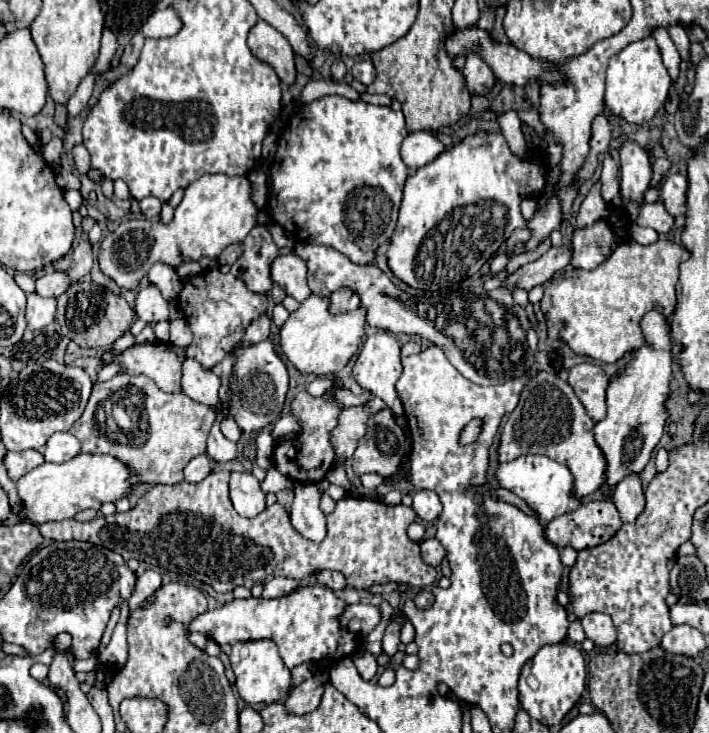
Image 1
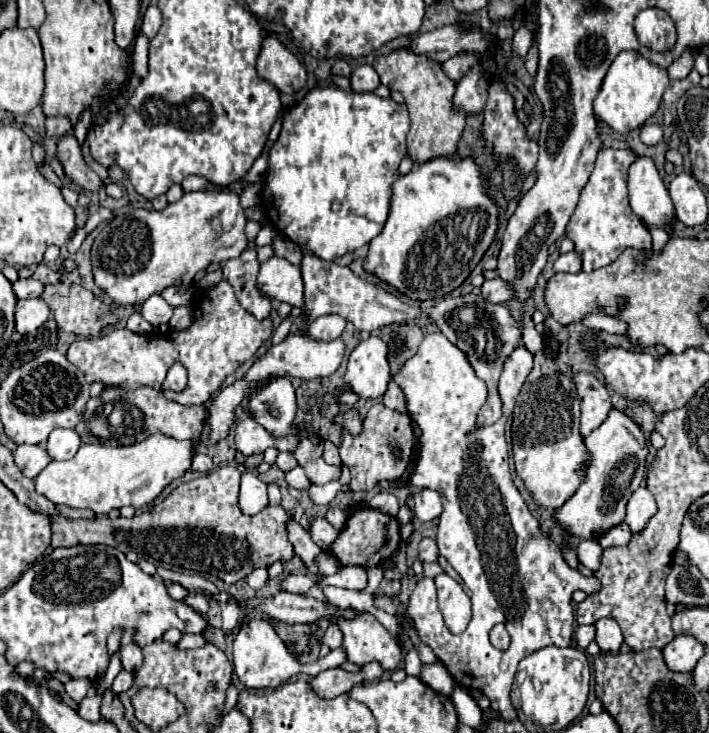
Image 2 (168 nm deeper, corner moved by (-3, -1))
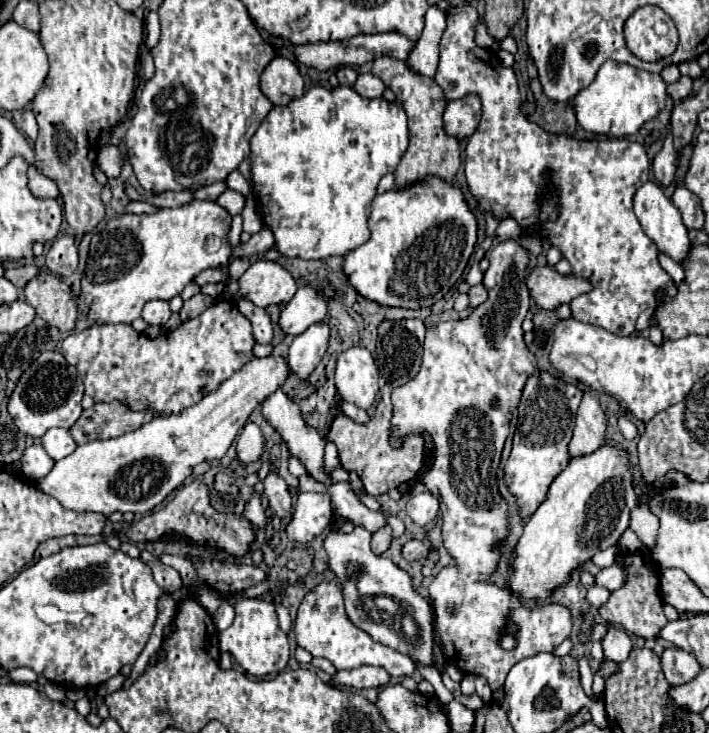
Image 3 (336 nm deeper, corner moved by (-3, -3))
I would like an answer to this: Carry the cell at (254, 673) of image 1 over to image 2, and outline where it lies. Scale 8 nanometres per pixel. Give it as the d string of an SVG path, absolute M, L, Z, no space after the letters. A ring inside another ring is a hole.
M245 619L233 635L233 665L239 681L249 689L263 689L263 687L279 687L287 679L297 673L306 673L316 676L321 671L341 666L347 661L347 656L342 647L332 650L324 658L312 664L300 664L295 657L287 651L283 639L277 635L273 625L267 619Z

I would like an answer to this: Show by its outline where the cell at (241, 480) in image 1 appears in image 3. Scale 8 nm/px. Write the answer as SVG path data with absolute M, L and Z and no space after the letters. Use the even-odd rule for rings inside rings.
M255 491L253 495L251 495L251 499L247 501L247 505L245 505L245 513L243 513L259 531L257 531L257 541L261 543L261 545L265 545L267 543L267 539L265 539L265 533L263 533L263 529L265 529L265 509L263 509L263 505L261 505L261 493L259 491Z

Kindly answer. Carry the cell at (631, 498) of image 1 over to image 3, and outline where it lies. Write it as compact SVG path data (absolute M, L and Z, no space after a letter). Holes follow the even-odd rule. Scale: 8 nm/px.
M639 501L639 505L631 511L631 529L641 539L643 545L649 549L657 543L657 531L659 531L659 517L651 511L649 501Z

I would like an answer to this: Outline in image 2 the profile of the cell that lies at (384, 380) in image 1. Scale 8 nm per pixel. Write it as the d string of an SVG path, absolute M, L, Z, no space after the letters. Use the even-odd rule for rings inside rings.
M379 337L361 341L349 355L345 383L363 399L379 399L389 383L387 345Z

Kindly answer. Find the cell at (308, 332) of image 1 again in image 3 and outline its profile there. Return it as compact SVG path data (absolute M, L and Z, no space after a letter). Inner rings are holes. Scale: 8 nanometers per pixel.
M281 355L253 357L217 391L179 415L159 415L149 425L125 433L125 437L79 445L69 457L57 461L45 477L37 479L35 487L73 511L93 511L107 517L113 511L147 513L177 489L197 463L221 459L251 411L281 389L291 375L291 367Z

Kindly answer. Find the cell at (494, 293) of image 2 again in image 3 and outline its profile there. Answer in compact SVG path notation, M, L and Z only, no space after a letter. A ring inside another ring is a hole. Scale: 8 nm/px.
M475 285L475 287L471 287L469 289L469 299L471 299L471 307L479 307L481 303L485 303L487 301L487 289L485 289L485 285Z

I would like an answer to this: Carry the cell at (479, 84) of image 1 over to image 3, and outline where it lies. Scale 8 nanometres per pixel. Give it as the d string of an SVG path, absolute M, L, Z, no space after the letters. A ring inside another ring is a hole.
M475 93L449 101L445 115L443 115L445 131L459 139L473 135L479 121L481 121L481 99Z

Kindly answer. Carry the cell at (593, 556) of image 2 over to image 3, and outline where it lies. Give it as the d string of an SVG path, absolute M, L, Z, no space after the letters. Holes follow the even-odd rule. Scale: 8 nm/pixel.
M613 545L613 547L609 547L609 549L603 549L603 551L595 553L591 561L593 561L599 569L603 569L603 567L611 567L613 561L615 561L615 557L617 557L617 553L619 553L619 549Z

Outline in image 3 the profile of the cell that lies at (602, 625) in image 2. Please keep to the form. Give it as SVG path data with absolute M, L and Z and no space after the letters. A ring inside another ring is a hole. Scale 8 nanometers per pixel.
M613 625L607 627L607 635L601 641L603 643L603 651L605 651L605 659L609 661L625 661L625 657L631 651L631 639L623 629L617 629Z

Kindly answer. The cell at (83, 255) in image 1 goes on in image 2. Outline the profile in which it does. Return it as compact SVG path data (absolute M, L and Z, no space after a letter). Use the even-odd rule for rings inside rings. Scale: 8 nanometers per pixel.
M37 265L35 269L33 269L33 275L31 275L33 279L37 279L37 281L41 281L41 283L57 283L59 281L59 277L61 277L61 273L59 271L53 271L53 269L49 269L47 265Z

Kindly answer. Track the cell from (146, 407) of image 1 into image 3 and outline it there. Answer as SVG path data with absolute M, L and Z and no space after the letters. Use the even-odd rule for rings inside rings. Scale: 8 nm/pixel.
M121 401L111 403L95 403L91 409L85 409L81 417L77 419L77 425L73 425L71 435L77 441L77 445L83 445L87 441L95 439L115 439L125 433L131 433L139 429L141 425L155 419L157 413L143 409L133 411Z

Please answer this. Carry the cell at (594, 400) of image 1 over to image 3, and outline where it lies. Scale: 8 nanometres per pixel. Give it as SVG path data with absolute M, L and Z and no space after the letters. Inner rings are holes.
M591 391L583 393L583 399L577 411L573 441L569 443L571 457L579 457L599 449L603 445L605 429L607 429L607 417L599 399Z

